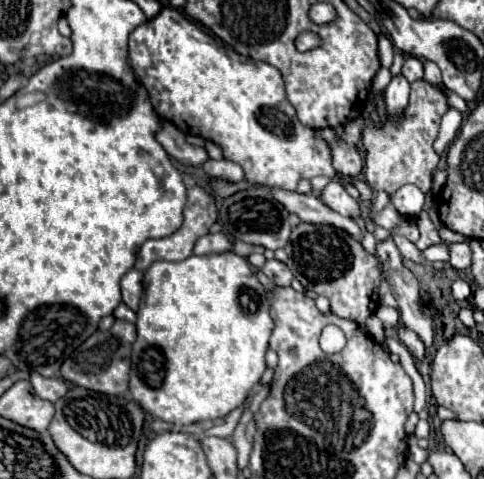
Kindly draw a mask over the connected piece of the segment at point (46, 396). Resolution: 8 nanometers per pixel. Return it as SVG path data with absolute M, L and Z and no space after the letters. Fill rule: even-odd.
M37 372L31 374L31 384L37 396L43 396L43 400L59 400L59 396L63 396L63 392L67 392L67 384L63 378L45 378L39 376Z

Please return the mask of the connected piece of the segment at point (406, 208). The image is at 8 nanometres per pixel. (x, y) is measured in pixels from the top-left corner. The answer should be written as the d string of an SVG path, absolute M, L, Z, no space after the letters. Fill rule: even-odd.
M405 184L391 196L391 202L403 216L415 218L415 216L419 216L421 208L423 208L425 194L415 184Z

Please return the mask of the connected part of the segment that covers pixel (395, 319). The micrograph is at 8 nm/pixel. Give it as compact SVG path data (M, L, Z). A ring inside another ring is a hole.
M381 306L381 308L375 312L375 316L383 322L385 330L393 330L393 328L397 328L397 326L399 326L399 312L397 312L395 308Z

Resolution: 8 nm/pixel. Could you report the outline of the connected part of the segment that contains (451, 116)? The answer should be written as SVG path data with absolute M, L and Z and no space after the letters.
M449 108L447 114L443 116L443 120L441 120L441 130L439 130L439 138L437 138L437 142L435 142L435 150L437 150L439 154L443 154L443 152L445 152L445 146L455 138L455 134L457 134L457 130L459 130L459 126L461 126L461 120L463 120L463 116L461 116L461 112L455 110L455 108Z

